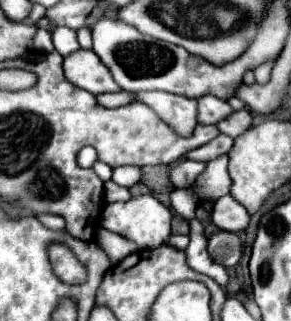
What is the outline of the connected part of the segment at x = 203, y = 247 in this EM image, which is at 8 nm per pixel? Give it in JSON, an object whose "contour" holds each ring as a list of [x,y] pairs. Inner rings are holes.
{"contour":[[[198,220],[190,222],[190,244],[184,250],[186,252],[186,262],[192,270],[202,272],[210,278],[214,278],[220,286],[226,286],[228,274],[226,268],[218,262],[214,262],[208,254],[208,238],[204,236],[204,228]]]}

